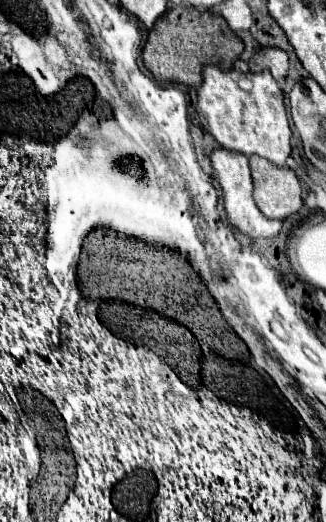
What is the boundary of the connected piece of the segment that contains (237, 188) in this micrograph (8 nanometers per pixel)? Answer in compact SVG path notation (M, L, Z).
M217 147L211 151L211 165L217 173L217 181L223 189L223 199L225 199L225 211L227 211L227 219L231 225L235 225L241 233L247 233L251 239L257 237L275 237L281 231L281 221L273 221L263 217L263 213L259 211L259 207L253 201L253 181L251 181L251 173L249 173L249 163L247 157L239 151L231 151L225 147Z

